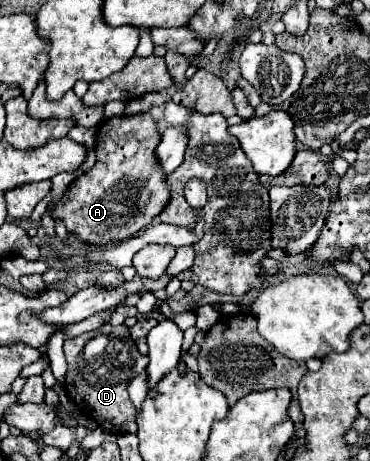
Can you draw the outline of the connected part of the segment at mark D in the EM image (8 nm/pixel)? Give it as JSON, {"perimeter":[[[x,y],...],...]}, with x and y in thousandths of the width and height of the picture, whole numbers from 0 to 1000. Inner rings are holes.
{"perimeter":[[[278,705],[262,718],[214,727],[208,735],[176,735],[170,757],[176,757],[181,787],[186,787],[176,848],[186,852],[192,870],[203,870],[214,879],[214,892],[230,896],[241,909],[262,913],[262,922],[273,922],[284,935],[370,939],[370,918],[365,918],[370,892],[349,866],[343,835],[359,826],[359,818],[370,818],[397,796],[397,774],[386,774],[376,766],[376,757],[365,757],[349,714],[338,705],[322,705],[322,709]],[[278,722],[295,722],[295,748],[289,748],[284,766],[257,779],[230,779],[224,753],[235,748],[235,740],[246,740],[251,731],[278,727]]]}

